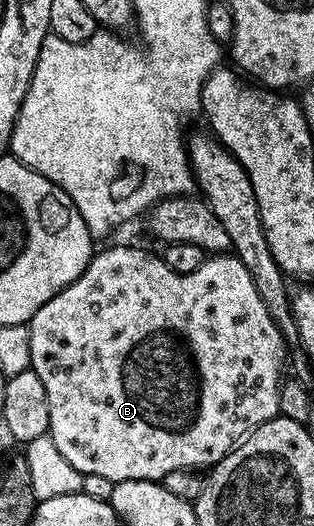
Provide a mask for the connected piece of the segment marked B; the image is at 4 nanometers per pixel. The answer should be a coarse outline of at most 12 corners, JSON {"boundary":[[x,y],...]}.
{"boundary":[[96,251],[29,321],[84,476],[218,464],[289,348],[234,254]]}

